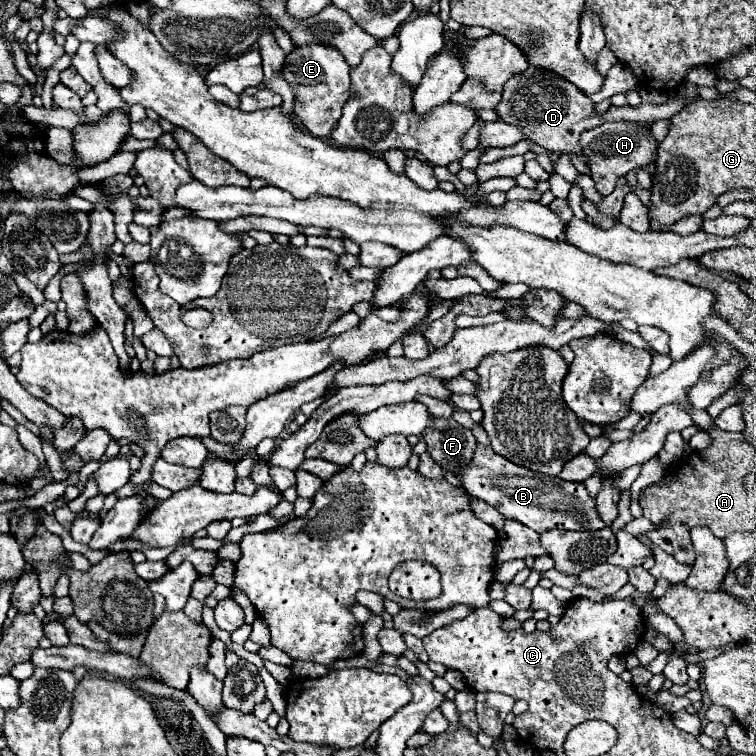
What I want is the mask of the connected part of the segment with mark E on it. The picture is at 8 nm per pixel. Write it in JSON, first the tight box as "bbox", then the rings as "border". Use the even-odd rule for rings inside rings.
{"bbox":[284,44,350,138],"border":[[[322,44],[300,46],[286,56],[284,74],[296,94],[294,114],[300,124],[310,134],[318,134],[318,138],[328,136],[342,116],[342,106],[350,98],[350,66],[346,64],[344,56],[336,48]]]}

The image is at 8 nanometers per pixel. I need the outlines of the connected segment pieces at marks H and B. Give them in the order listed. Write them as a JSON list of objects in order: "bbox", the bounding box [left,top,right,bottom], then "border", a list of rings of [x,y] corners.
[{"bbox":[580,122,656,196],"border":[[[604,122],[580,134],[582,154],[588,158],[590,178],[596,182],[596,190],[608,196],[616,188],[616,180],[626,176],[632,168],[646,166],[656,158],[656,140],[636,122]]]},{"bbox":[460,446,602,532],"border":[[[478,446],[474,452],[474,462],[460,476],[468,494],[492,504],[502,516],[520,520],[528,528],[536,532],[544,532],[548,528],[562,530],[602,530],[602,518],[596,510],[596,500],[588,494],[584,484],[544,476],[532,472],[524,466],[518,466],[504,456],[496,454],[492,448]]]}]

